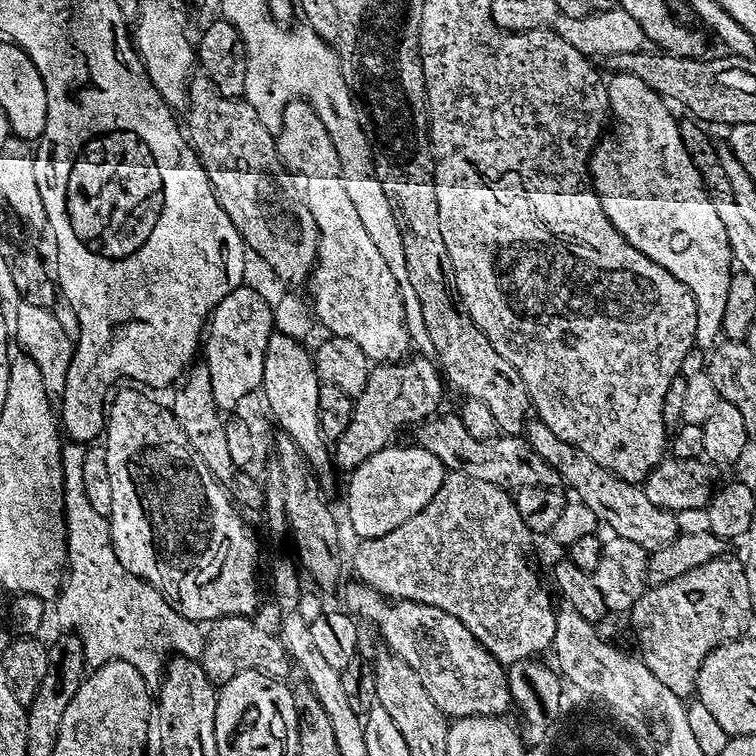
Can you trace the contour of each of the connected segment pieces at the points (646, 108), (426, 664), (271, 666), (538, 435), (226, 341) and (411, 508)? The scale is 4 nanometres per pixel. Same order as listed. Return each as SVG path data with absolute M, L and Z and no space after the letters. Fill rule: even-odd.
M625 72L615 73L607 81L608 106L611 119L616 125L605 131L588 163L592 174L592 190L598 202L602 202L602 210L606 218L650 262L658 262L662 270L674 274L682 286L686 286L694 298L694 306L698 310L698 326L694 330L695 347L711 349L721 339L723 319L725 317L726 294L730 288L734 273L734 261L730 242L726 238L726 226L722 226L722 218L718 218L718 210L714 210L714 202L708 197L704 188L704 180L694 166L690 154L680 137L680 126L677 117L672 117L669 105L663 96L659 96L642 78L634 78Z
M353 582L345 583L343 611L353 617L365 620L368 624L376 627L378 635L384 639L383 647L387 651L393 652L414 674L418 674L419 681L422 682L423 689L430 696L430 702L438 706L438 710L449 718L459 718L462 716L498 716L503 717L504 711L509 710L512 704L511 692L508 689L505 665L497 662L483 646L476 641L474 634L454 618L454 614L446 614L438 606L426 606L413 600L397 600L389 602L379 592L368 584Z
M227 616L211 621L204 632L204 649L199 656L199 663L206 678L215 686L230 682L246 670L258 670L272 676L275 680L287 681L290 661L288 651L282 646L279 635L267 632L255 624L255 619L246 616Z
M532 418L526 424L526 439L531 448L538 450L539 456L545 462L550 462L554 470L560 475L561 481L572 487L572 492L579 503L594 510L597 521L609 529L611 535L621 536L629 542L638 542L638 546L649 550L666 546L675 536L680 535L682 525L679 524L677 513L654 506L650 498L646 498L640 484L628 484L618 478L610 470L598 466L594 458L586 458L582 450L570 446L570 442L562 442L550 426L540 428L542 422L539 418Z
M240 285L231 291L212 313L204 340L204 363L210 370L214 400L221 411L234 409L250 392L255 389L257 391L263 385L266 344L274 331L272 309L258 293L248 286Z
M419 446L412 448L383 448L378 454L366 458L351 469L348 480L348 524L357 532L360 540L378 538L390 534L394 526L402 526L406 518L414 518L442 486L446 475L444 463L430 450Z

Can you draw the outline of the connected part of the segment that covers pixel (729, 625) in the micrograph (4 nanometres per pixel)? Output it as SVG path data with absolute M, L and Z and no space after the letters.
M735 558L711 560L706 562L706 566L698 566L698 570L690 570L690 574L682 574L682 578L674 578L674 582L666 582L657 588L649 587L640 595L638 602L634 602L630 619L636 631L636 644L640 647L639 660L674 694L681 698L691 697L704 659L720 644L741 639L747 633L744 631L748 623L754 619L746 574Z

